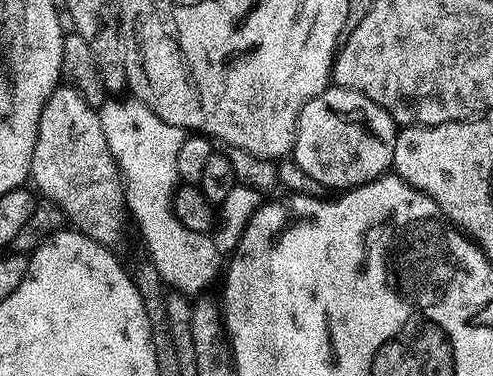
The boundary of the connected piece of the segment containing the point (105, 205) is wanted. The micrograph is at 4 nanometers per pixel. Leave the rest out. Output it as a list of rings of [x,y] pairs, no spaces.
[[[70,86],[56,88],[53,95],[45,102],[45,110],[41,110],[41,118],[37,126],[37,142],[33,146],[33,162],[30,179],[35,180],[34,187],[44,192],[46,199],[60,213],[64,212],[72,220],[78,231],[84,232],[98,244],[114,245],[125,220],[125,184],[113,154],[109,150],[109,142],[105,138],[105,130],[99,121],[99,113],[92,108],[77,89]]]

